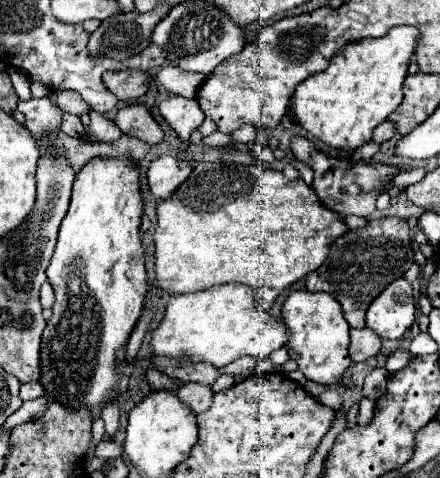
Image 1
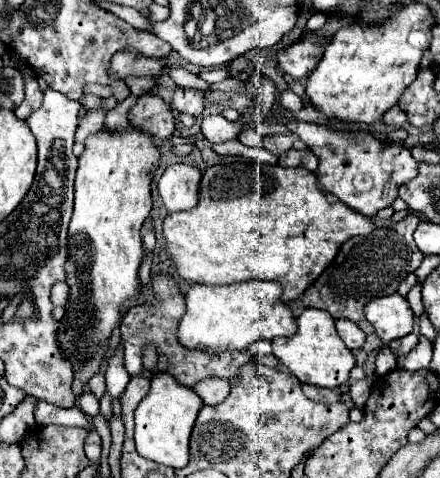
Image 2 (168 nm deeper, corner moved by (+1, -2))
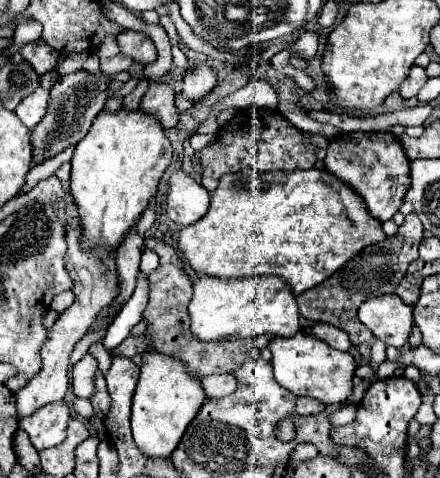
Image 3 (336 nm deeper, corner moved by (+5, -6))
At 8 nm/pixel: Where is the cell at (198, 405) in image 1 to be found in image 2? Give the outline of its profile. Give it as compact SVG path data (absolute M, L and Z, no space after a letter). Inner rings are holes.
M206 378L206 380L198 382L196 386L192 386L192 390L200 396L202 404L214 406L228 396L230 384L228 384L228 380L222 380L222 378Z

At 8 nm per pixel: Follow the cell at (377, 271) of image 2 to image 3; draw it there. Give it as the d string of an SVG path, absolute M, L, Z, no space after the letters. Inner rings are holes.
M412 212L406 216L406 222L400 226L396 236L364 248L358 256L354 256L342 270L338 270L326 282L296 296L300 314L306 320L332 324L332 326L344 330L350 336L350 342L354 346L370 342L372 332L358 320L356 312L358 312L360 304L372 296L394 294L394 290L400 284L400 280L404 278L410 262L414 262L418 258L418 246L420 246L422 238L424 238L424 226L420 226L420 218L416 218L416 214Z

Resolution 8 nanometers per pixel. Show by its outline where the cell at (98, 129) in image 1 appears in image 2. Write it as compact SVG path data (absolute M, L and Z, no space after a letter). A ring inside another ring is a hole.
M130 94L124 102L120 102L116 108L112 108L112 110L108 110L106 112L106 120L104 120L104 130L108 130L108 132L120 132L120 130L126 130L128 128L128 118L126 118L126 114L128 114L128 110L136 104L136 96L134 94Z

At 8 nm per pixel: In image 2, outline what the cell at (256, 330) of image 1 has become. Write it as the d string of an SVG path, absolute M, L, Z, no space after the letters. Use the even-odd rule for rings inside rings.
M246 280L228 286L192 284L186 292L186 314L178 324L178 342L190 350L208 350L212 354L248 350L256 340L294 336L298 326L286 304L280 302L280 286L266 280Z

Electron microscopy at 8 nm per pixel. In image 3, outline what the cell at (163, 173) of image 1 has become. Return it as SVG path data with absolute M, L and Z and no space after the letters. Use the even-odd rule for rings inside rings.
M176 170L168 182L166 212L178 226L190 226L198 222L210 206L210 194L194 178Z

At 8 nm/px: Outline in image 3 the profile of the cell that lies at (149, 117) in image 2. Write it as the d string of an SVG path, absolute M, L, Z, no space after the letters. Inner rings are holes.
M150 82L150 88L142 98L140 110L146 110L148 114L158 116L166 130L176 126L178 118L180 118L180 112L174 104L174 90L172 90L172 86L164 84L164 82Z

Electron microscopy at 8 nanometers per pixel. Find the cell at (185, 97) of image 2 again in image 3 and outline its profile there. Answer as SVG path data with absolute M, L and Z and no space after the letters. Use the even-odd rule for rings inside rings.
M198 64L194 68L188 68L184 74L184 96L200 102L216 84L216 72L210 64Z

